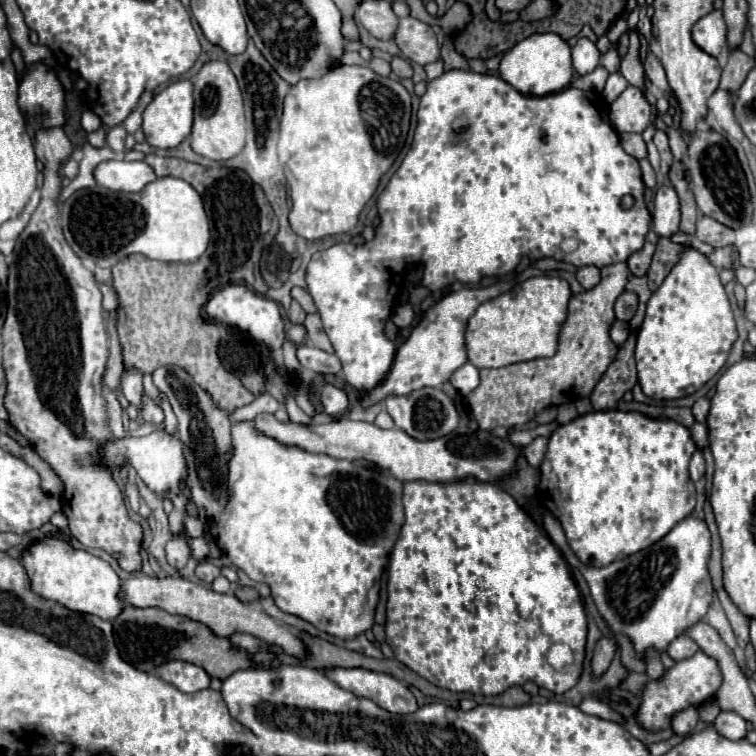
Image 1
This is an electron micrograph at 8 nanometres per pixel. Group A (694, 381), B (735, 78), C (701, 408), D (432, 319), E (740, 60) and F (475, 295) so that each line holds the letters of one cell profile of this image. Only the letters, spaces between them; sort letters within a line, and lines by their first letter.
A
B E
C
D F

